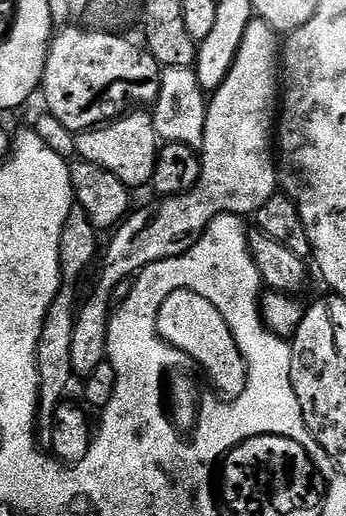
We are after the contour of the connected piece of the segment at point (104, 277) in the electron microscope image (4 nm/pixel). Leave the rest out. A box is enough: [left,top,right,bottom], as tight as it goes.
[72,17,281,380]

